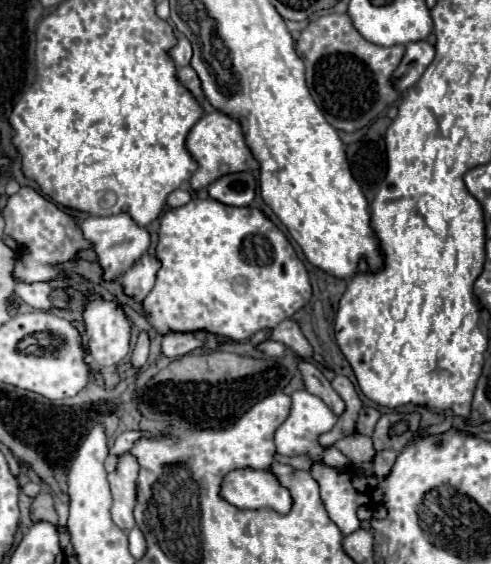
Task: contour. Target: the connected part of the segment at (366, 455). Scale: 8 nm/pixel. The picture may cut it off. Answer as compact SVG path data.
M358 433L337 441L334 446L341 451L352 464L372 462L376 454L371 437Z

